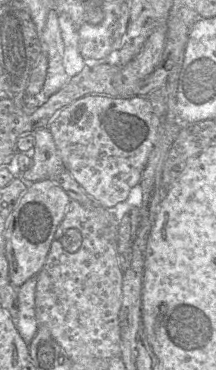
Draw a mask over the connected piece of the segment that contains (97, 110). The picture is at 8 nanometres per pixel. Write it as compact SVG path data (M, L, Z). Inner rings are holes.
M88 95L74 101L60 111L47 128L66 170L90 197L106 209L124 202L130 190L140 184L149 156L160 138L170 139L172 145L181 130L175 121L159 117L147 97L113 98L100 95Z

